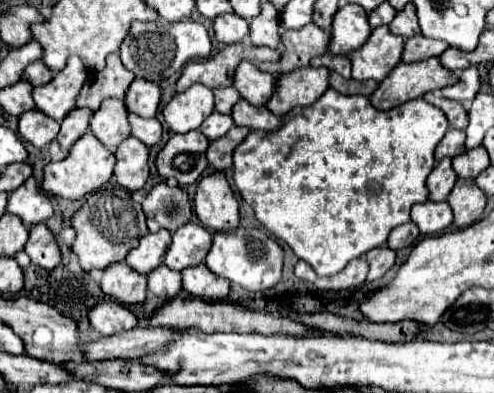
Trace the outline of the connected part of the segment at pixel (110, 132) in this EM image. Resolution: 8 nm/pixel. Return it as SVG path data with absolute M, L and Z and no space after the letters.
M110 98L104 100L100 110L94 112L90 120L90 132L108 148L116 150L122 140L130 136L130 124L128 124L128 108L122 100Z

